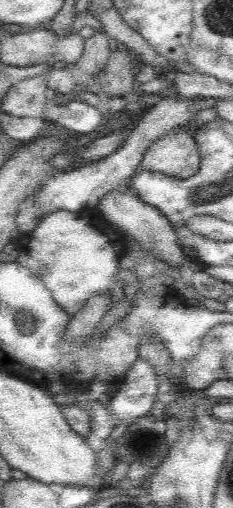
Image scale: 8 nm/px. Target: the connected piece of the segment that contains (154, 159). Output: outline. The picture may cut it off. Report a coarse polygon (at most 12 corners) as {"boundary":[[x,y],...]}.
{"boundary":[[181,129],[149,144],[138,170],[185,179],[200,160]]}

